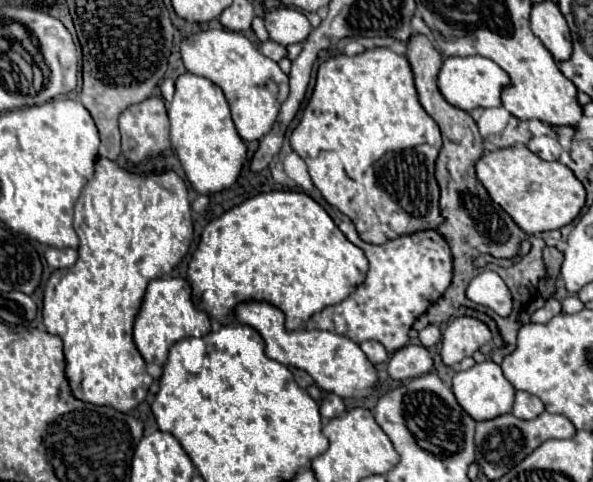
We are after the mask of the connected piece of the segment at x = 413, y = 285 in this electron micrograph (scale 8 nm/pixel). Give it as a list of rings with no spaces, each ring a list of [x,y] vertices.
[[[344,218],[338,228],[352,244],[364,250],[369,262],[366,280],[340,304],[328,306],[322,312],[314,314],[308,320],[306,328],[342,334],[356,344],[364,340],[378,340],[392,354],[394,350],[400,350],[408,344],[408,330],[412,328],[414,320],[422,316],[428,306],[434,304],[448,288],[453,277],[450,246],[436,230],[400,236],[386,244],[374,246],[360,240],[354,224],[348,218]]]

